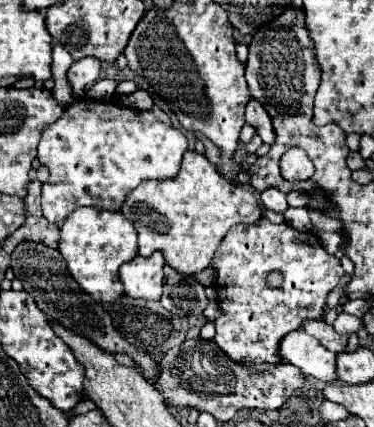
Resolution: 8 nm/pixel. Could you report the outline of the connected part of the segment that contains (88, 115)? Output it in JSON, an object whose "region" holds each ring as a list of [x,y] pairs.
{"region":[[[75,100],[65,108],[57,122],[43,130],[37,158],[49,168],[49,180],[43,184],[41,208],[43,216],[53,224],[61,224],[75,208],[81,206],[119,210],[127,192],[143,180],[173,178],[179,172],[181,156],[187,150],[187,138],[177,128],[167,128],[157,120],[107,120],[99,108],[103,108],[103,104],[95,104],[95,100]]]}

